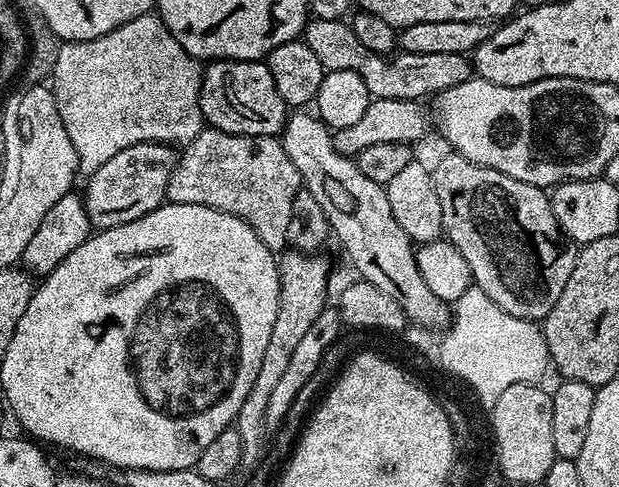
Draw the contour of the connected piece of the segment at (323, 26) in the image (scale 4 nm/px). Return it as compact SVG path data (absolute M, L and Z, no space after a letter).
M344 19L309 20L305 24L302 40L306 43L306 47L310 47L310 51L314 51L314 55L322 62L325 71L354 71L354 75L359 75L362 83L366 83L366 91L373 98L420 101L427 93L435 95L450 87L458 87L458 83L467 81L474 73L469 58L463 53L414 55L396 51L391 55L385 55L370 51L362 45L361 40L352 30L351 24Z

